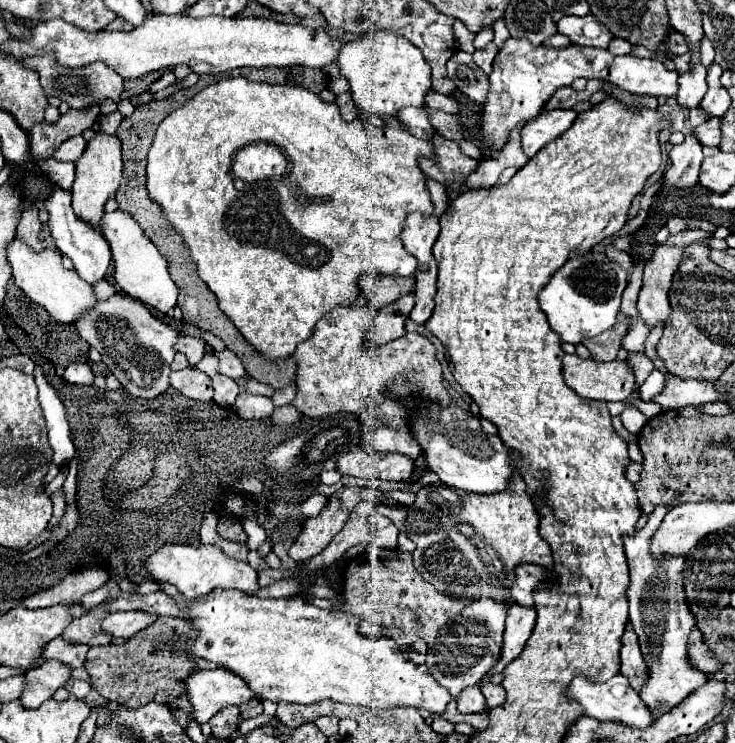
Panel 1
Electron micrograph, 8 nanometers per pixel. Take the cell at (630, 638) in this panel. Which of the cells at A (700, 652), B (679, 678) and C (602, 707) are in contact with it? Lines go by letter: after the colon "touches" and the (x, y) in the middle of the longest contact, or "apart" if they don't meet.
A: apart
B: touches (642, 656)
C: touches (629, 682)

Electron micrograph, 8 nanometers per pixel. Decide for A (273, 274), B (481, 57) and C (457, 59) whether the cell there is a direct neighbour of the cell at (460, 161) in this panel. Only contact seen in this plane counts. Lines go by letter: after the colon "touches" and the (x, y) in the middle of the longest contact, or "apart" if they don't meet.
A: touches (428, 158)
B: apart
C: apart

